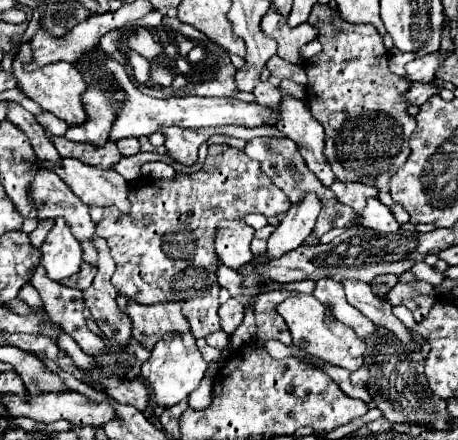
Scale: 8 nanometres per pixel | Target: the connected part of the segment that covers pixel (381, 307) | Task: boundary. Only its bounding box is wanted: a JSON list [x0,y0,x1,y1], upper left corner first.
[342,280,414,350]

